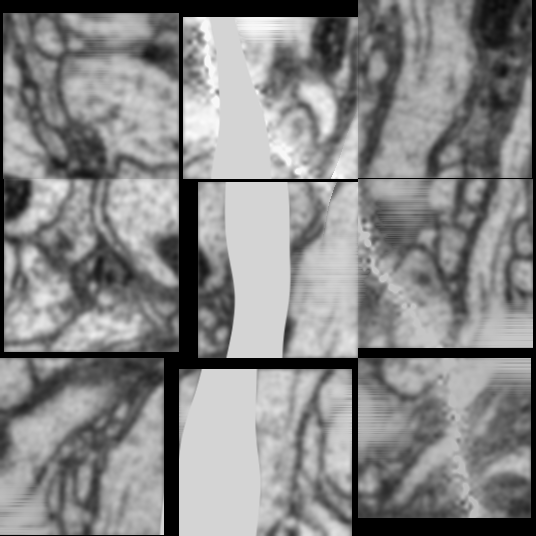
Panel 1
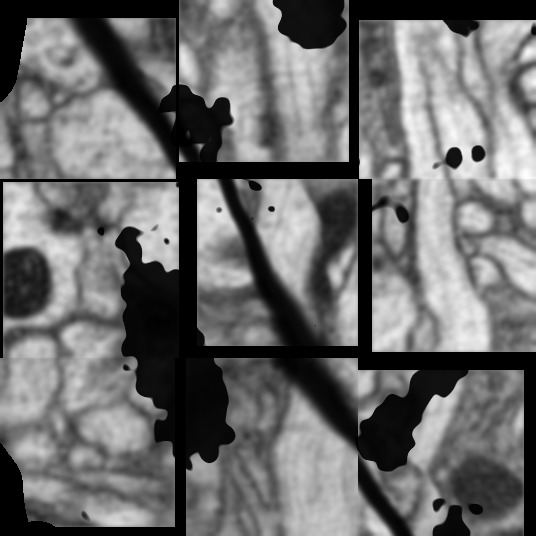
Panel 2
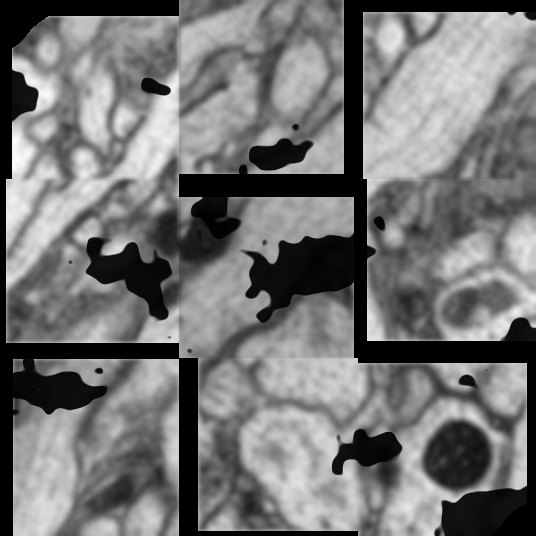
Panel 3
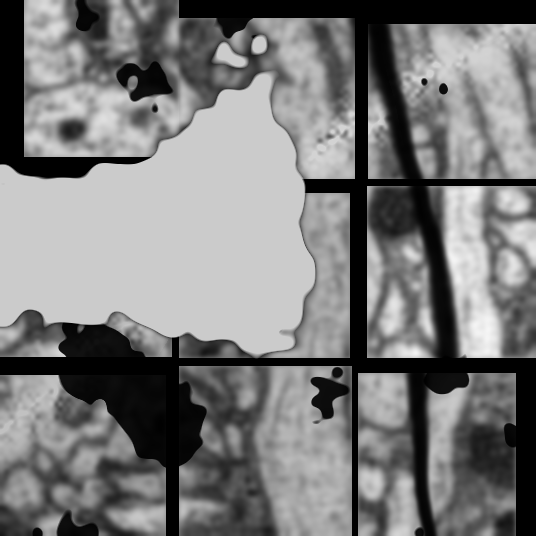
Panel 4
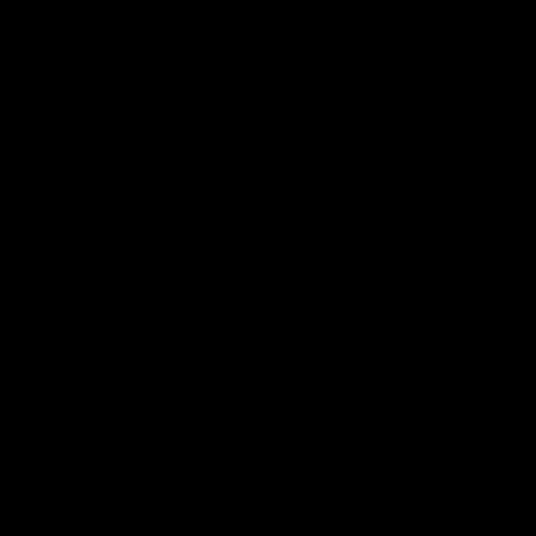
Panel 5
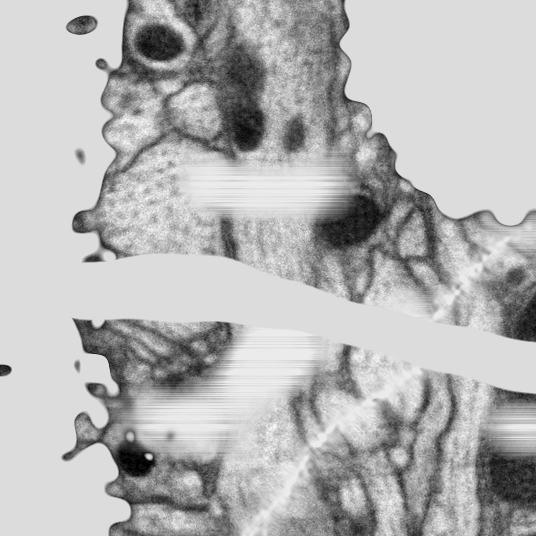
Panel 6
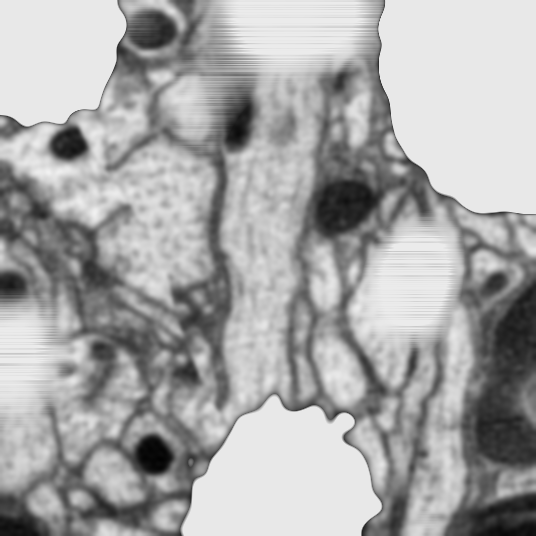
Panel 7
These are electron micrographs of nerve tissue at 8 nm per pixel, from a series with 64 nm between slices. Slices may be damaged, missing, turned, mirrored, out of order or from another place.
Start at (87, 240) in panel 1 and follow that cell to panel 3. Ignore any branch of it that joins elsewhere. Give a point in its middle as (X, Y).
(420, 384)

